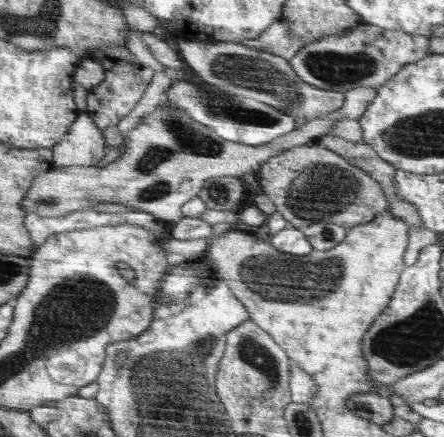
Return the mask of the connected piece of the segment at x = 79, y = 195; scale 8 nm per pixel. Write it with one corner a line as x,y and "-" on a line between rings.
378,86
358,87
346,93
340,110
330,112
312,122
300,124
296,130
275,138
272,142
248,146
226,140
219,134
184,115
169,102
162,101
129,132
125,151
106,166
71,166
52,168
36,176
28,188
20,208
38,216
66,216
76,210
88,210
100,202
124,204
138,211
153,214
167,224
176,224
184,218
182,206
199,196
203,183
222,176
241,176
257,172
264,162
292,147
313,144
317,137
328,134
338,120
359,120

